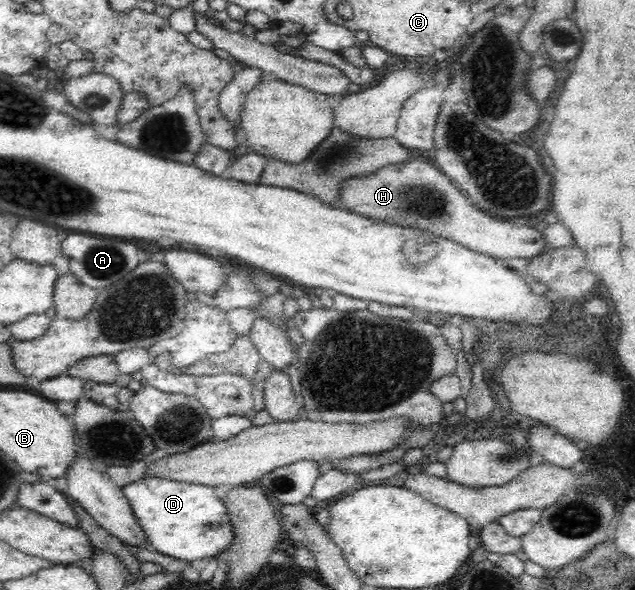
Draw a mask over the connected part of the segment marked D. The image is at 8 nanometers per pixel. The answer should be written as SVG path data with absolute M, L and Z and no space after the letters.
M144 475L140 479L125 483L121 488L124 498L128 500L133 517L143 529L146 546L171 556L171 558L186 560L201 560L217 553L225 553L225 548L232 541L233 529L229 525L228 512L222 501L215 497L215 488L199 483L179 482L175 479Z

